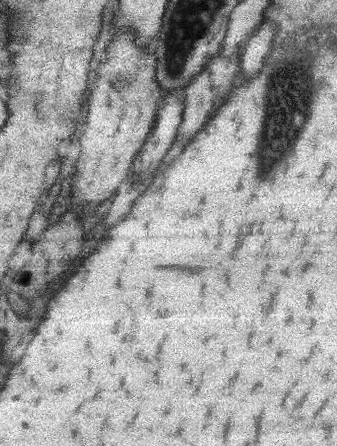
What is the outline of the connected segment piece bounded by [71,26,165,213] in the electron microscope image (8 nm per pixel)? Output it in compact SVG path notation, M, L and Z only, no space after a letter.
M131 26L119 28L107 46L107 59L99 66L89 95L88 115L79 136L82 151L72 178L72 201L86 204L82 206L84 213L90 213L94 206L116 194L131 175L136 156L156 124L165 94L156 79L155 51L154 45L136 43L136 32Z

